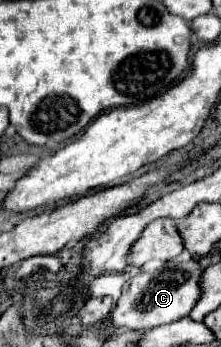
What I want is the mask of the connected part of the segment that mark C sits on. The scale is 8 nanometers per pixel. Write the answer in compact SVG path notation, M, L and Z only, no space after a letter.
M198 260L180 262L172 268L162 268L148 274L136 274L130 278L124 288L122 296L112 312L112 326L126 328L126 330L148 330L162 324L172 324L190 314L200 290L196 290L196 278L200 276Z

